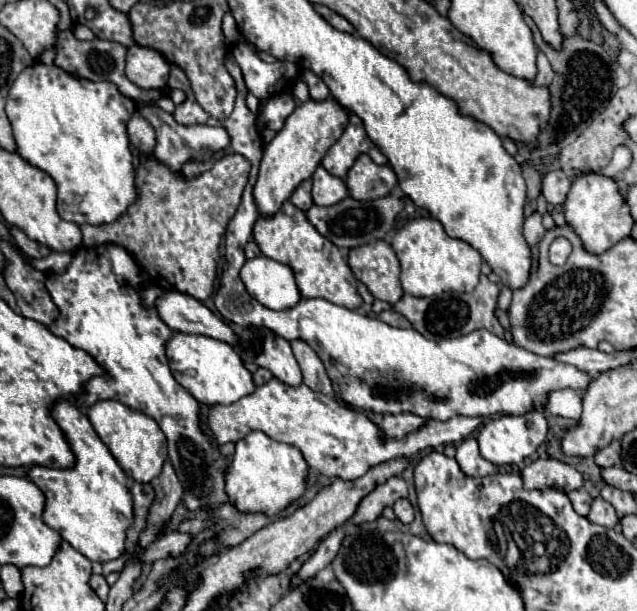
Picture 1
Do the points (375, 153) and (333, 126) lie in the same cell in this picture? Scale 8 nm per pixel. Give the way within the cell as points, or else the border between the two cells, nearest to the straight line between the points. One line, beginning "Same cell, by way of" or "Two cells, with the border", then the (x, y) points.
Two cells, with the border (320, 165), (327, 150), (337, 142), (341, 134), (343, 134), (343, 130), (347, 127), (350, 112)

